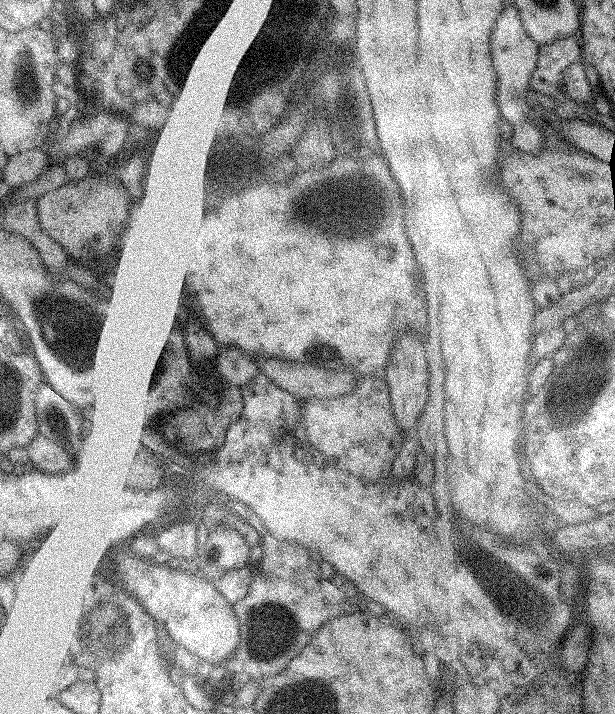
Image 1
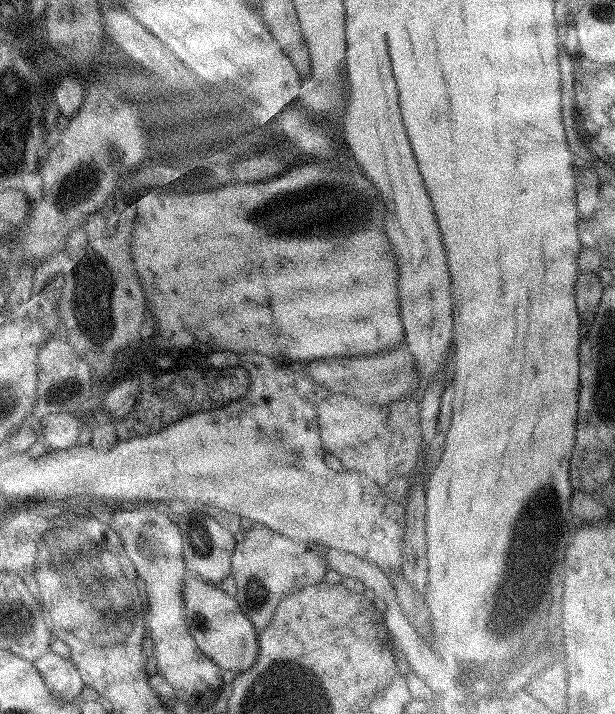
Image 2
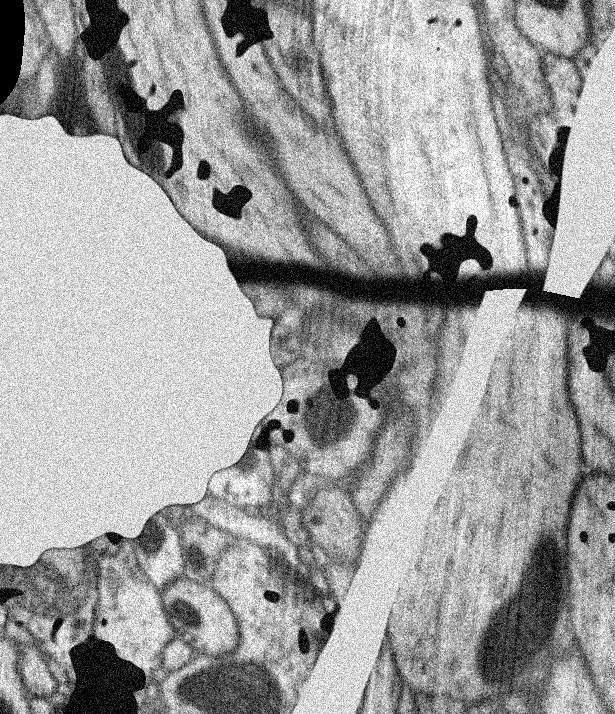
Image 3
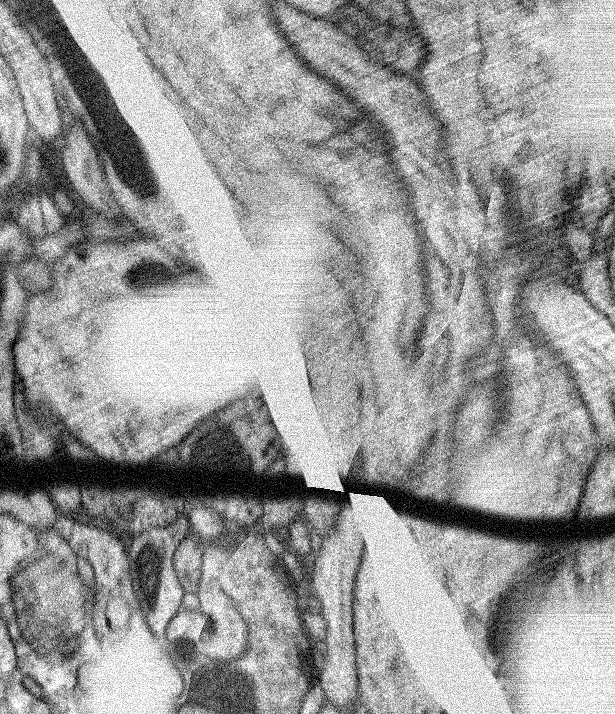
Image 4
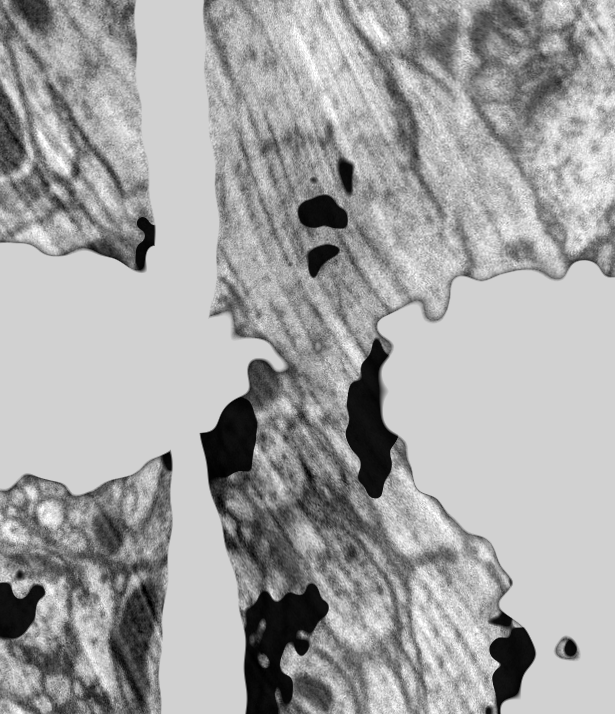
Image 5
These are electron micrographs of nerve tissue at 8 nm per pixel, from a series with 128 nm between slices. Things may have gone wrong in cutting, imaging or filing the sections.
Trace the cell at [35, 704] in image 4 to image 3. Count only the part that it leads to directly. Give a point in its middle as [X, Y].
[36, 674]

